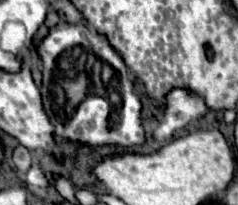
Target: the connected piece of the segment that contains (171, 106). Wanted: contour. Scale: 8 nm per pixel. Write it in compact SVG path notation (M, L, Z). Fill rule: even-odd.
M180 86L164 96L162 106L162 122L154 130L158 140L168 140L176 130L182 130L192 120L204 118L208 112L208 106L200 94Z

